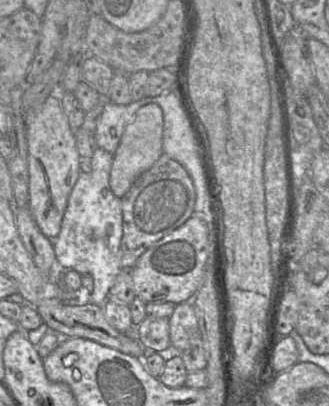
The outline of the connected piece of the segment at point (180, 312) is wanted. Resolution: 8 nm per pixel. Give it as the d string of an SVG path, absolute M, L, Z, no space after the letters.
M177 304L169 317L169 336L171 346L181 351L189 347L191 338L201 336L198 320L191 304Z

